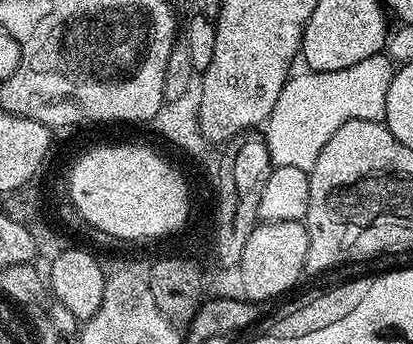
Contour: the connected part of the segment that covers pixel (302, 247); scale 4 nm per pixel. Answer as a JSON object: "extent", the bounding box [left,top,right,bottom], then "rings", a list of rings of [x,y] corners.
{"extent":[236,221,308,303],"rings":[[[262,221],[257,224],[244,246],[236,268],[242,284],[241,296],[247,301],[265,303],[286,293],[304,277],[308,255],[308,231],[302,221]]]}

